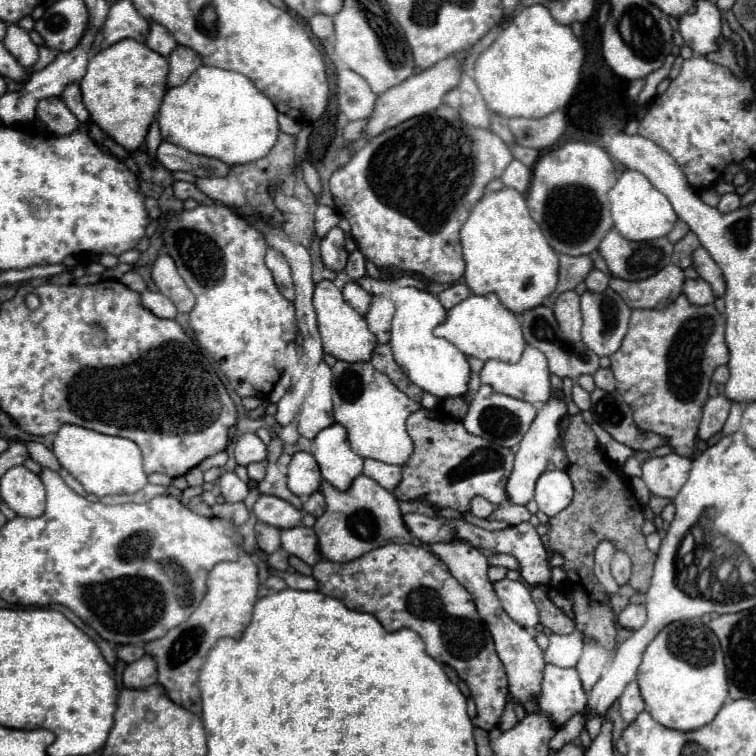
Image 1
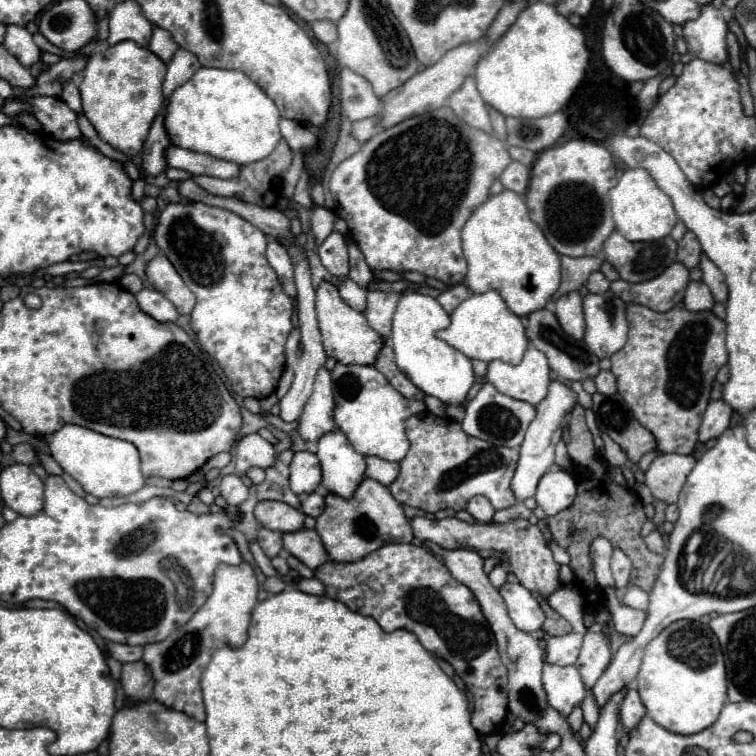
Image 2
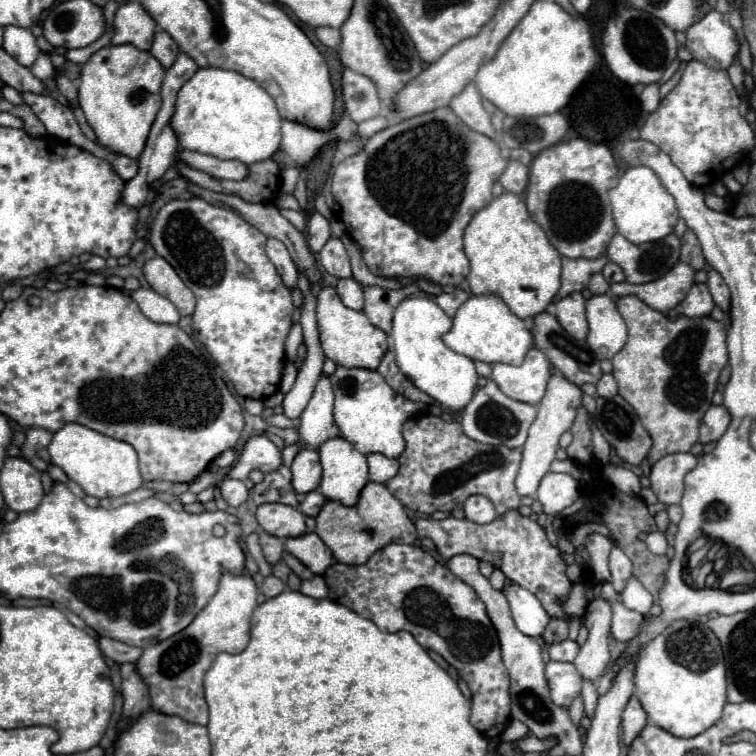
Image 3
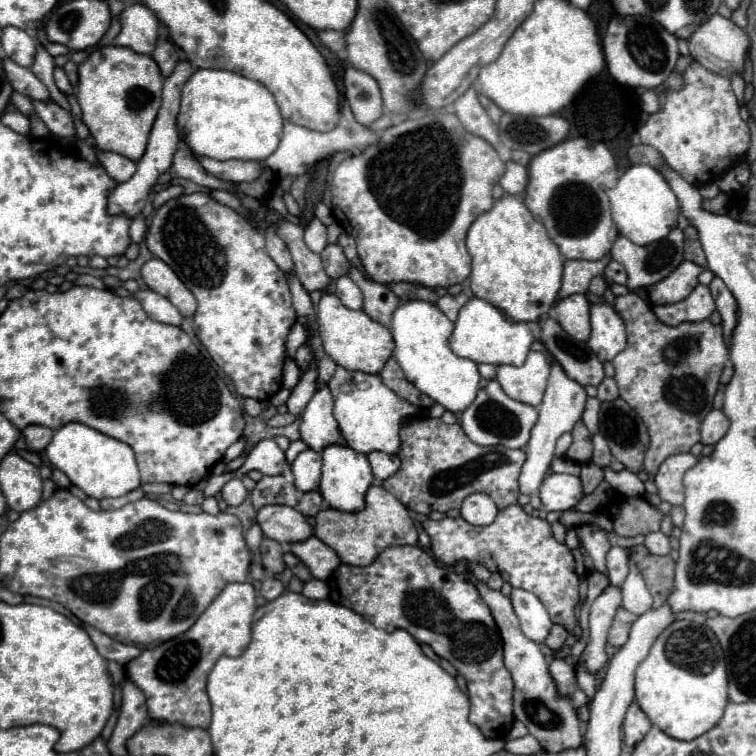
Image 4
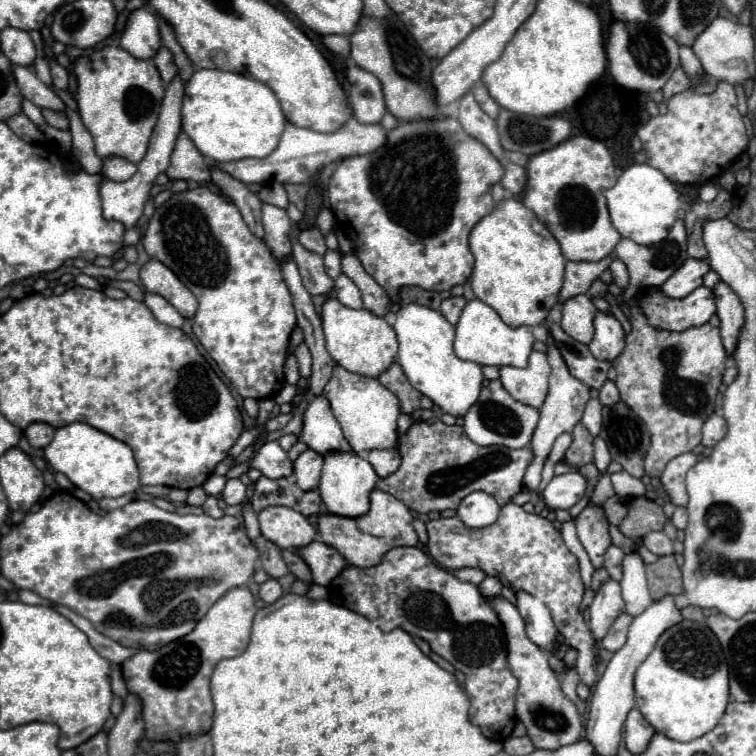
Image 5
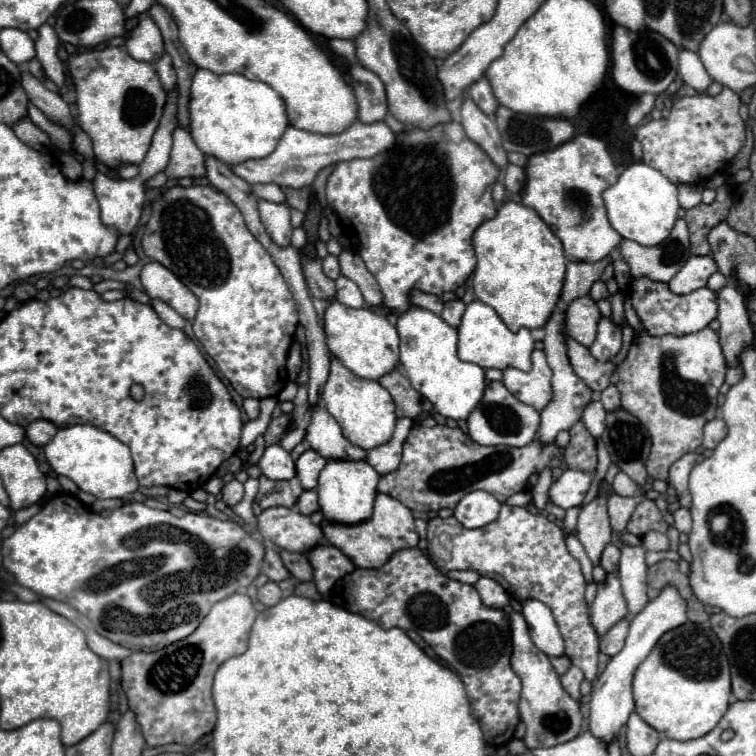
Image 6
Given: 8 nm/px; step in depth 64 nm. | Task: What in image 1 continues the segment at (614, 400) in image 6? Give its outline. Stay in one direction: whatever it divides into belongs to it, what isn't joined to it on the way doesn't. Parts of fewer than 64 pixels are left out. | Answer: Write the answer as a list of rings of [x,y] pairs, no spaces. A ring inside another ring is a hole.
[[[600,368],[594,376],[594,382],[596,382],[596,388],[600,388],[604,392],[612,392],[616,388],[616,380],[614,380],[610,368]]]

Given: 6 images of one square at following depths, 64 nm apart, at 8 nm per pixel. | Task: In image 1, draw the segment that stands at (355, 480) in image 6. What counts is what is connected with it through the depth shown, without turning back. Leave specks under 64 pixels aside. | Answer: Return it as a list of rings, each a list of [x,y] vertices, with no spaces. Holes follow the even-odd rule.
[[[340,424],[324,428],[314,438],[314,446],[314,458],[320,466],[322,480],[330,482],[340,492],[346,492],[352,482],[362,474],[364,458],[352,452],[344,428]]]

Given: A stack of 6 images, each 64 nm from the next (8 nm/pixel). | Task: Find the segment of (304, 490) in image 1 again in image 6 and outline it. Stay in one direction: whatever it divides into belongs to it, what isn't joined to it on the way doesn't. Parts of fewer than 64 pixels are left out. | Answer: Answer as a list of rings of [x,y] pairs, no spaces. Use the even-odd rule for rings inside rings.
[[[306,450],[306,452],[298,458],[298,462],[296,462],[296,474],[298,474],[304,490],[316,488],[316,484],[318,484],[318,474],[322,472],[324,466],[326,466],[326,460],[324,460],[318,452],[314,452],[314,450]]]

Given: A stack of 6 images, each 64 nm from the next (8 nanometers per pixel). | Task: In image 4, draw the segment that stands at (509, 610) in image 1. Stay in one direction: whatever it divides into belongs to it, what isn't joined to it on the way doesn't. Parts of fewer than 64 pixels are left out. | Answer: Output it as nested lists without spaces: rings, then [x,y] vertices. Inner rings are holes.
[[[520,588],[512,590],[510,600],[512,600],[512,606],[516,608],[516,616],[520,620],[520,628],[524,636],[528,636],[538,644],[544,644],[552,628],[552,620],[544,604],[532,592],[520,590]]]

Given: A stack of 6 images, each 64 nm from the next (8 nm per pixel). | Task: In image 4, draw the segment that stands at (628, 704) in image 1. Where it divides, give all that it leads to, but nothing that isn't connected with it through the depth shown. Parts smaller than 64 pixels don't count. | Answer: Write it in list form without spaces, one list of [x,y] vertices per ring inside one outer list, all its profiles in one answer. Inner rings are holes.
[[[632,704],[624,718],[624,744],[628,748],[634,748],[652,728],[650,720],[644,716],[644,712],[638,708],[638,704]]]

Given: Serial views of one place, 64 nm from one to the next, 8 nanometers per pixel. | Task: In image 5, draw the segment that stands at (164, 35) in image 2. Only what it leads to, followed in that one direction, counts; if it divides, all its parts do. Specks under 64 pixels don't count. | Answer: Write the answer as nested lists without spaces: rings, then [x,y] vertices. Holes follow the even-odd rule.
[[[164,46],[160,48],[160,52],[154,56],[154,64],[156,64],[156,68],[166,84],[170,84],[176,78],[176,74],[178,74],[176,64],[174,64],[172,52],[168,52],[168,48],[164,48]]]

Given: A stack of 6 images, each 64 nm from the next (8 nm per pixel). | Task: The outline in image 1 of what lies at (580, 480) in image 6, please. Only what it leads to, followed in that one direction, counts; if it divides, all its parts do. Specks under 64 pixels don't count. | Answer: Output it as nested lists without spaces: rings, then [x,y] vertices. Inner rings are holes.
[[[548,470],[536,482],[534,500],[538,502],[538,508],[548,516],[562,512],[572,502],[572,496],[572,480],[564,470]]]

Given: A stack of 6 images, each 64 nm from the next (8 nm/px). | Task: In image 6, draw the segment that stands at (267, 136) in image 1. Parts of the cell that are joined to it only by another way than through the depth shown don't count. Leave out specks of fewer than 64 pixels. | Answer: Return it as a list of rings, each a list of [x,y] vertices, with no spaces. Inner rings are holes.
[[[198,70],[194,74],[190,98],[190,134],[204,154],[216,156],[220,162],[230,166],[254,158],[266,158],[274,152],[286,128],[286,104],[268,84],[248,80],[240,74],[216,76],[208,70]]]

